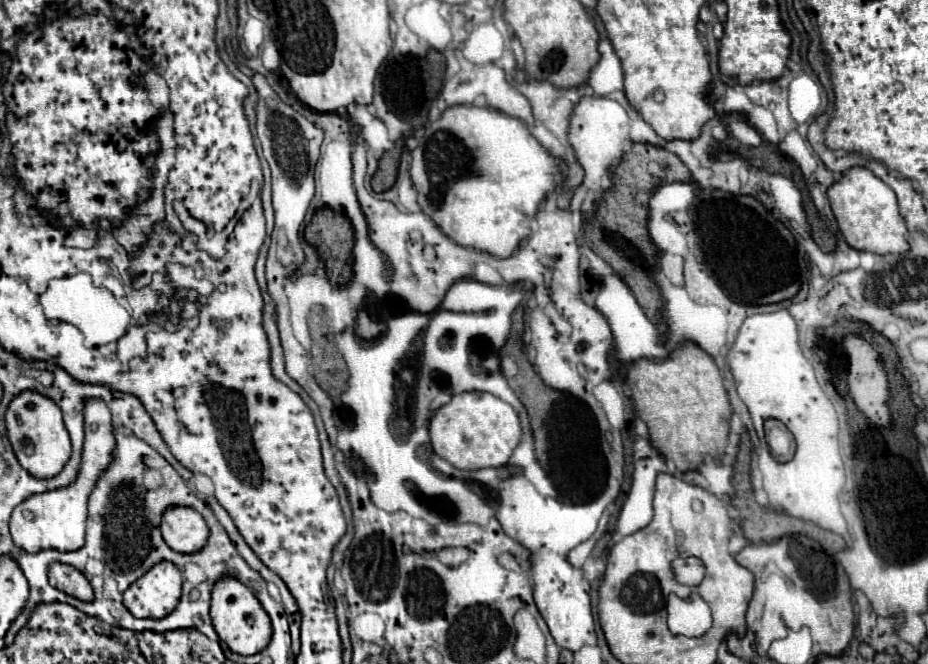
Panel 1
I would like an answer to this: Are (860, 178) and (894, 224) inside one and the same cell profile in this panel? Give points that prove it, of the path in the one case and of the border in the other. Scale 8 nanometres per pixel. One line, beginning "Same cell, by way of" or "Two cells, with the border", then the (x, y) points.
Same cell, by way of (888, 199)

